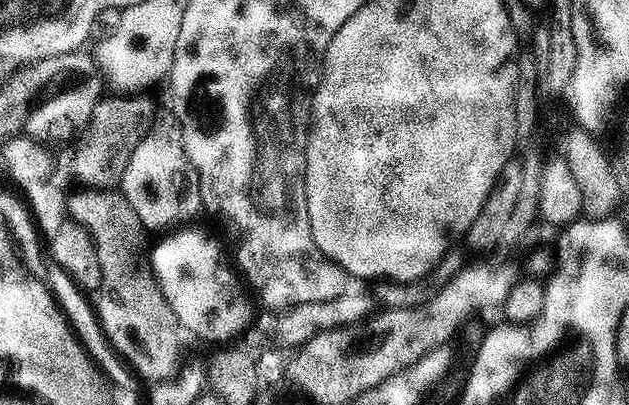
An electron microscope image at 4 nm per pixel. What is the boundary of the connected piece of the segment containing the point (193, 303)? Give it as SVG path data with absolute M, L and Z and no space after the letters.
M191 228L168 233L160 237L163 239L152 250L150 247L149 269L186 333L188 330L201 338L227 338L237 333L243 324L243 314L235 303L244 290L240 275L233 269L228 255L227 258L223 255L217 239L199 230L187 229Z

